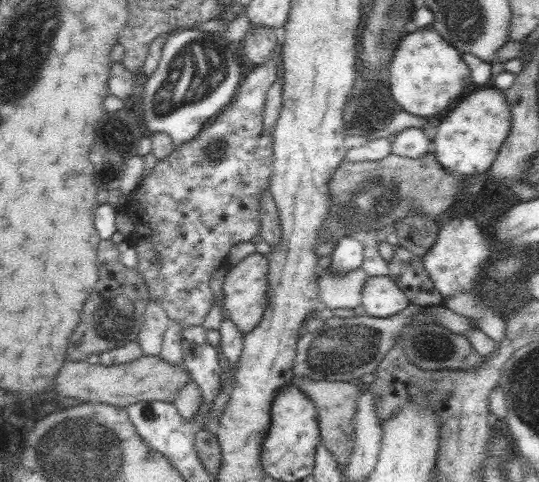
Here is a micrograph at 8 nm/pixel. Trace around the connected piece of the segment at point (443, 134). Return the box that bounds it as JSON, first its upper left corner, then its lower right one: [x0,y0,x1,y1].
[432,85,511,176]

